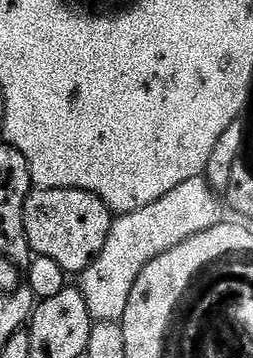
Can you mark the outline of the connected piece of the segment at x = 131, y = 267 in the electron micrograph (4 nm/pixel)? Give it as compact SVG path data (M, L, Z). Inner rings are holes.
M194 177L189 183L181 183L181 187L173 187L173 191L157 199L157 203L149 203L149 207L141 207L141 211L116 216L111 223L109 239L105 239L105 247L101 247L77 282L92 322L122 322L129 303L129 291L133 291L137 275L141 275L142 269L162 252L219 223L219 205L221 209L220 198L208 187L206 180Z

